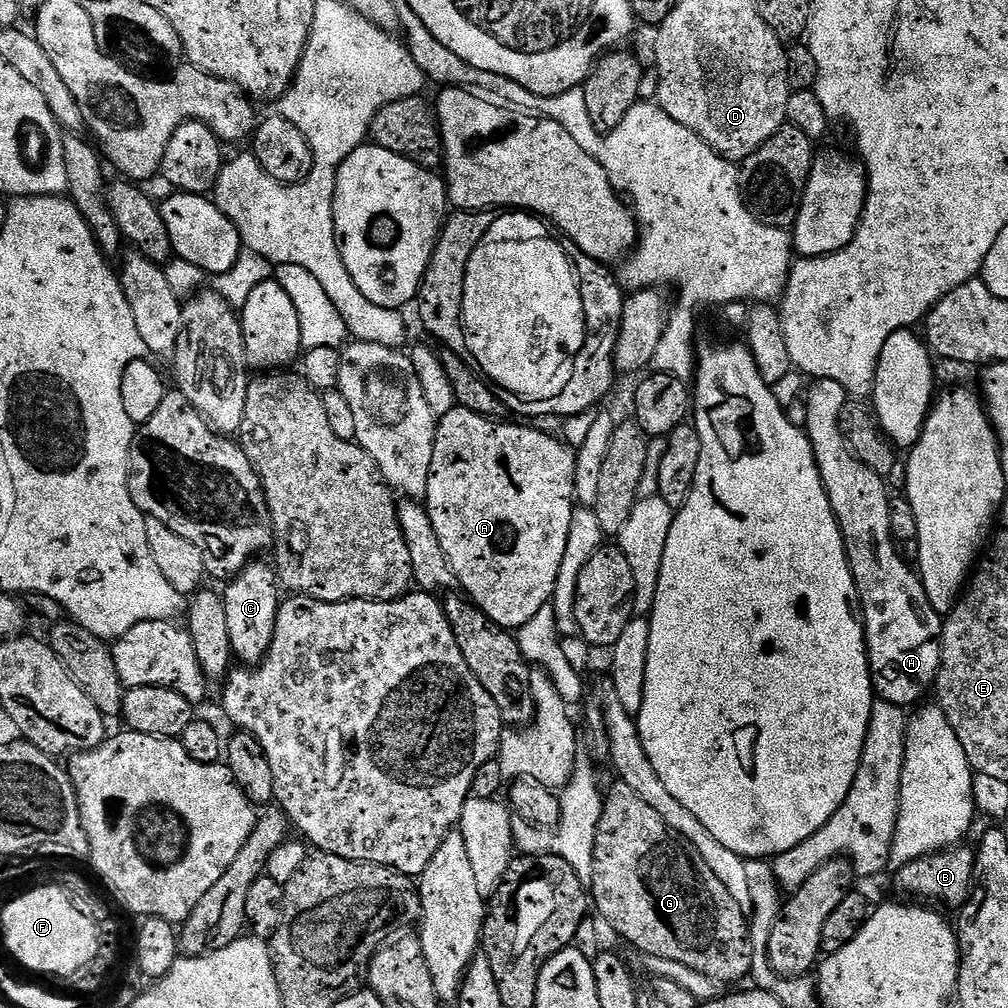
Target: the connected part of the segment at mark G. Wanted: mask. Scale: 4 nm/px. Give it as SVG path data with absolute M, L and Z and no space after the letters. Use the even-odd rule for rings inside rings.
M616 782L613 783L612 789L607 789L604 798L604 809L602 810L602 822L598 822L598 838L594 842L594 866L592 867L592 878L590 881L590 900L600 911L599 919L609 924L622 939L628 944L633 944L644 956L658 955L659 958L668 958L671 961L680 962L688 966L691 970L696 970L707 977L718 978L719 981L726 985L735 985L735 980L751 977L752 975L752 937L750 935L749 917L740 909L738 902L734 902L734 898L726 891L726 886L722 886L722 882L718 882L718 878L714 875L714 870L710 870L710 866L706 866L706 862L702 862L702 858L694 851L684 839L674 830L670 830L670 826L666 826L666 822L662 822L662 818L658 818L658 813L651 806L646 806L646 802L642 802L642 798L638 798L638 794L634 794L634 790L630 790L630 786Z

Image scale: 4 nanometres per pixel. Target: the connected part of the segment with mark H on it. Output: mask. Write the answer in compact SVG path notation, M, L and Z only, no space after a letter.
M812 380L809 383L808 397L804 400L804 421L802 421L803 427L806 429L806 435L808 441L812 444L814 450L814 458L816 459L816 465L820 471L820 477L824 483L824 489L826 494L830 498L830 506L834 510L836 515L836 521L840 527L840 533L844 539L844 549L848 555L848 561L850 562L850 570L854 574L854 582L856 583L856 594L858 597L859 607L862 609L862 619L864 621L864 641L868 644L868 668L872 672L872 687L875 695L882 700L889 700L891 704L898 704L901 706L916 706L925 699L924 695L929 695L930 689L935 685L936 675L940 669L940 635L944 629L942 623L942 616L935 612L934 606L930 606L930 598L926 598L926 590L924 589L924 583L920 580L917 569L912 568L906 561L900 557L898 544L892 539L890 528L890 506L888 505L890 499L890 492L886 485L885 477L879 476L874 470L867 468L860 459L855 455L852 449L849 448L848 441L845 439L845 431L840 426L839 414L843 406L849 400L848 391L842 386L838 386L838 382L833 380Z

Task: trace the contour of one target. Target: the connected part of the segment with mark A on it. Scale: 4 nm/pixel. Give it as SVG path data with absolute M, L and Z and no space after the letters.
M462 407L451 408L445 416L439 417L436 425L436 441L434 442L433 462L429 468L428 493L426 495L426 511L430 514L430 522L434 522L434 534L438 534L438 542L442 542L442 550L446 550L448 566L456 576L457 585L466 593L476 607L481 608L490 619L499 626L509 630L518 630L542 606L549 603L558 581L559 570L562 565L563 554L566 551L566 542L570 533L571 514L574 509L574 474L576 473L576 454L563 439L555 440L536 428L527 428L527 423L500 424L499 419L479 416Z

